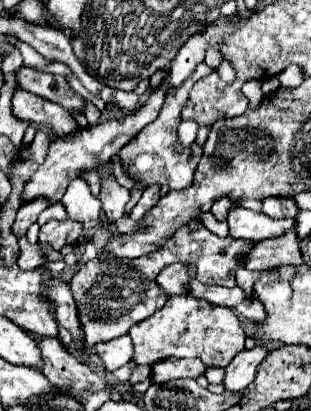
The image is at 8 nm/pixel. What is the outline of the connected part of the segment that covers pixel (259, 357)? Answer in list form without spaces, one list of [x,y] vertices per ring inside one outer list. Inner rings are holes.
[[[253,347],[249,351],[239,353],[227,367],[225,367],[225,379],[223,379],[223,387],[227,391],[243,391],[253,379],[255,379],[255,371],[261,365],[261,361],[267,357],[267,349],[265,347]]]

